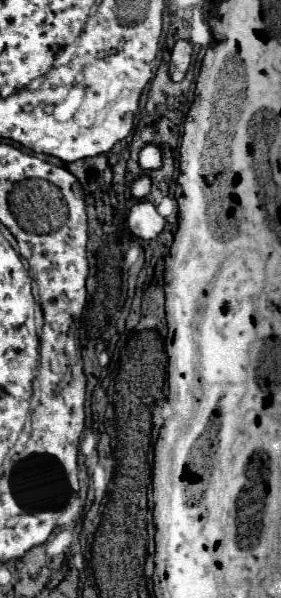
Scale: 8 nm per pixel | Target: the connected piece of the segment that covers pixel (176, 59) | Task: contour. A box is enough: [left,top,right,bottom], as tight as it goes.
[168,39,192,81]

